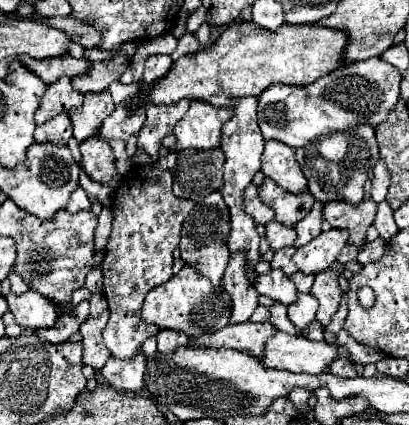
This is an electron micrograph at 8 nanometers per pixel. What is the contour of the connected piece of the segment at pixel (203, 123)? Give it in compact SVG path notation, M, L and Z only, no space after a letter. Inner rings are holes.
M192 100L186 116L174 128L176 146L172 148L172 152L182 152L186 148L220 148L220 128L226 120L230 120L230 116L232 108L218 108L206 102Z

